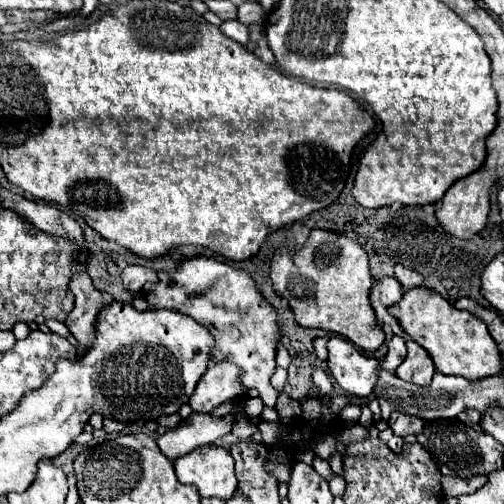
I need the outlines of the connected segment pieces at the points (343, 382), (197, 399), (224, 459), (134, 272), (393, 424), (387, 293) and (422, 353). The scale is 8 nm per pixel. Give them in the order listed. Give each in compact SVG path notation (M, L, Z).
M331 336L327 348L327 368L337 384L355 396L369 396L379 380L379 360L365 356L341 336Z
M211 362L189 398L193 412L213 412L227 400L245 398L247 390L237 382L237 374L241 374L241 370L229 362Z
M199 446L197 450L191 450L189 454L183 454L179 456L175 462L175 472L177 472L177 478L179 482L183 484L193 484L197 486L199 494L205 496L205 498L221 498L221 500L229 500L235 490L237 490L237 478L235 478L235 462L229 454L227 448L221 448L221 446Z
M127 266L123 270L121 278L123 278L125 290L139 294L145 282L153 282L153 284L157 282L157 272L153 268L147 268L147 266Z
M393 412L389 418L389 428L395 436L407 436L407 434L421 434L425 430L425 420L417 416L409 416L403 412Z
M383 276L383 278L377 280L375 286L371 288L371 296L369 296L369 298L371 298L371 306L373 306L375 314L377 314L379 324L389 324L395 334L401 334L401 336L403 336L401 326L399 326L397 320L387 312L389 306L393 306L395 302L399 302L401 294L403 294L401 284L399 284L393 276Z
M407 340L407 358L397 368L395 374L401 380L405 380L405 382L419 384L419 386L429 386L431 384L431 378L435 374L433 360L429 358L429 352L427 350L423 350L421 346L417 346L417 342Z

